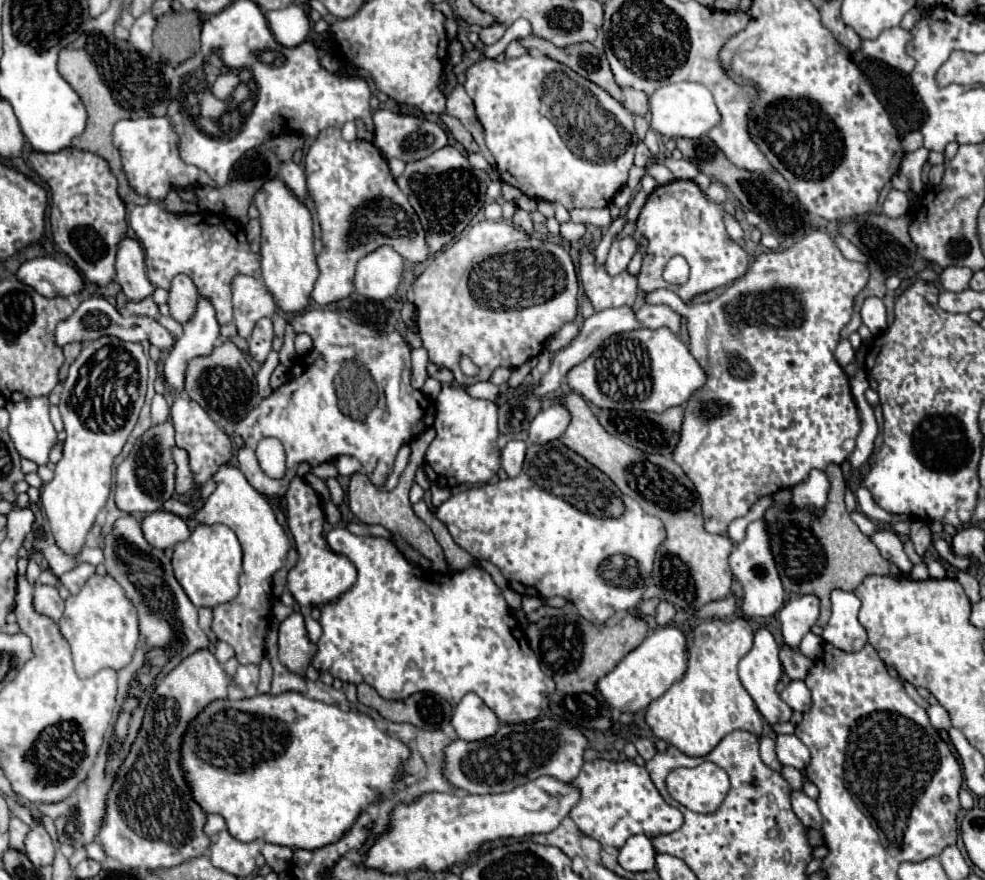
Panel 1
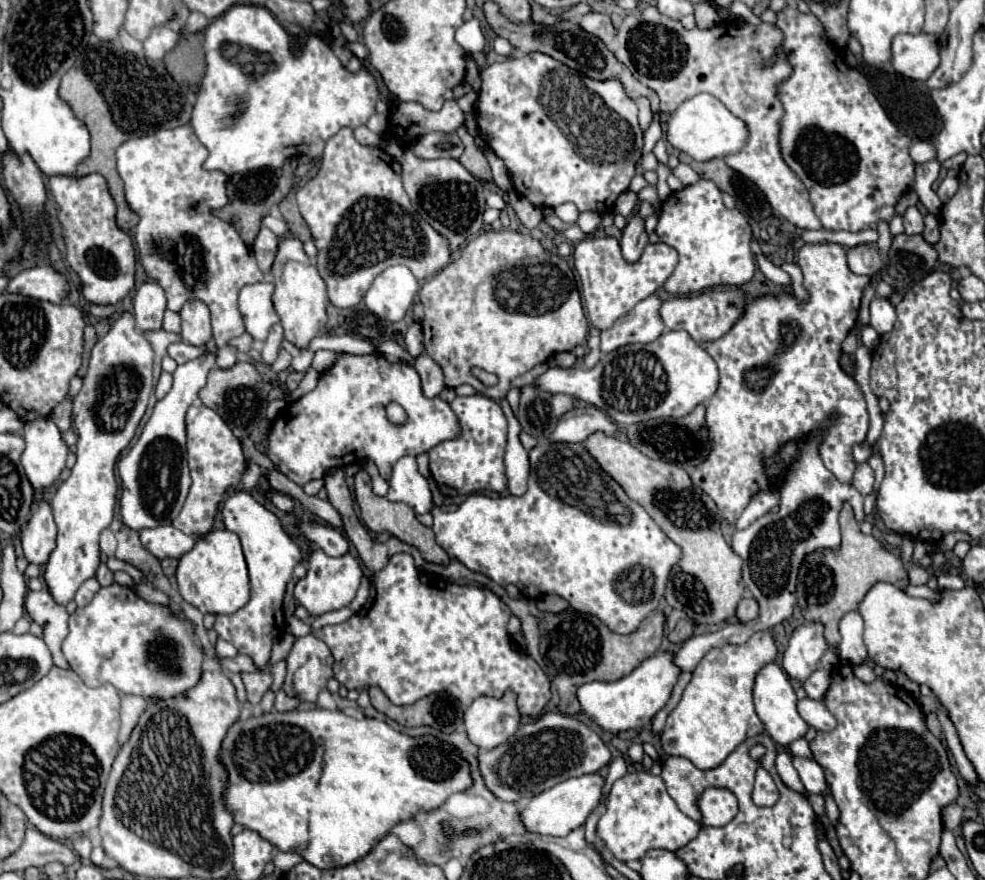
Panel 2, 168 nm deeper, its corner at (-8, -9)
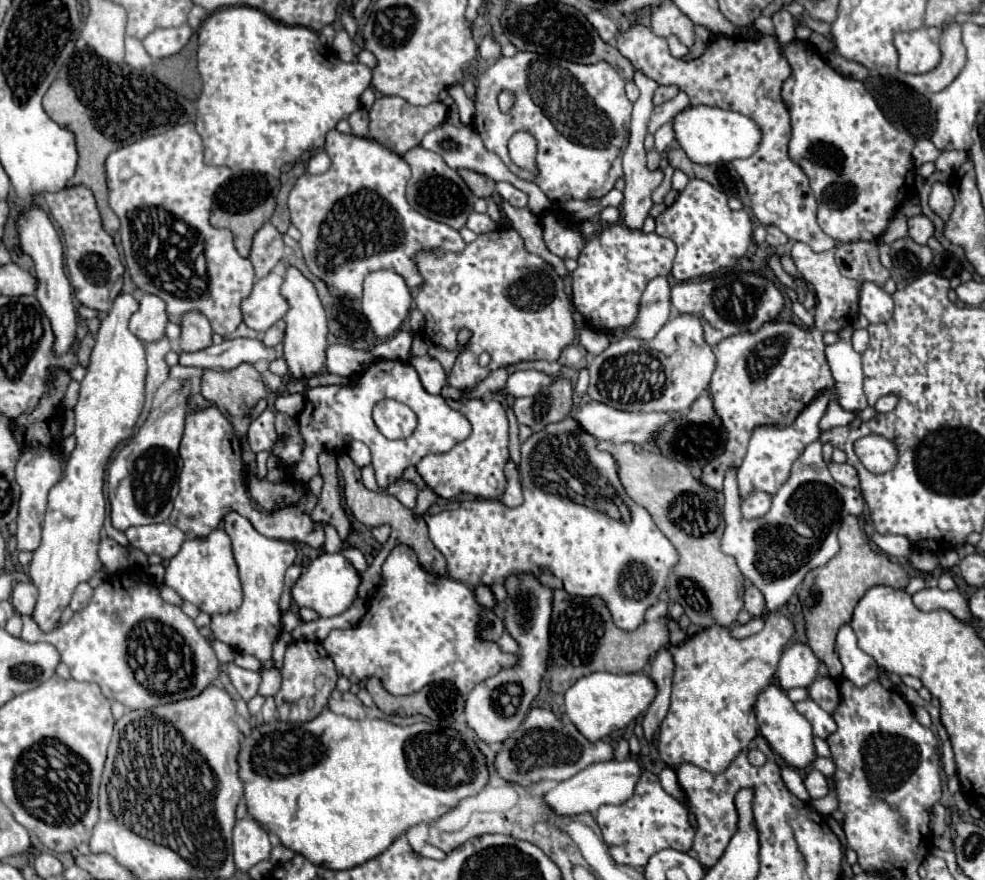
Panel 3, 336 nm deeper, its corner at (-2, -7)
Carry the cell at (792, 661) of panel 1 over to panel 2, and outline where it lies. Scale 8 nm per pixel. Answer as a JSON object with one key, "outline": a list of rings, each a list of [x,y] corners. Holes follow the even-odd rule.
{"outline":[[[817,669],[813,675],[809,675],[809,679],[803,683],[803,689],[807,693],[807,697],[811,699],[823,699],[825,691],[829,689],[831,683],[831,673],[827,669]]]}

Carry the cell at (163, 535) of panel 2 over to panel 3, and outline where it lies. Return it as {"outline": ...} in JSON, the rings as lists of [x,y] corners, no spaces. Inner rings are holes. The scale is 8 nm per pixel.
{"outline":[[[155,523],[155,525],[141,525],[141,527],[131,527],[125,531],[131,547],[143,551],[145,555],[159,555],[161,559],[171,559],[175,553],[179,553],[185,533],[177,529],[171,523]]]}

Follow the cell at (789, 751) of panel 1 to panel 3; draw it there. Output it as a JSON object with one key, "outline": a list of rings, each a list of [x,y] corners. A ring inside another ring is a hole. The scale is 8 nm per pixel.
{"outline":[[[815,769],[807,771],[805,787],[807,787],[811,799],[821,799],[821,797],[825,797],[829,793],[829,783],[827,783],[825,775],[819,773],[819,771],[815,771]]]}

